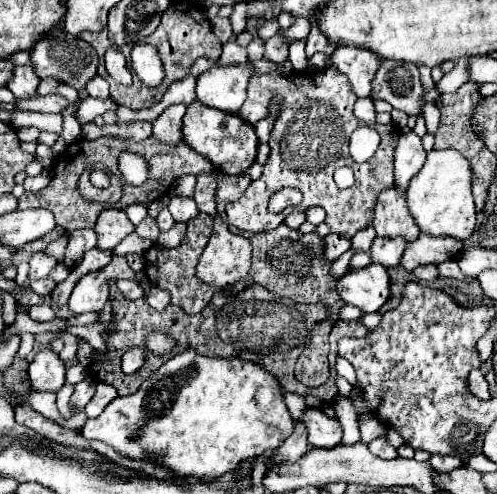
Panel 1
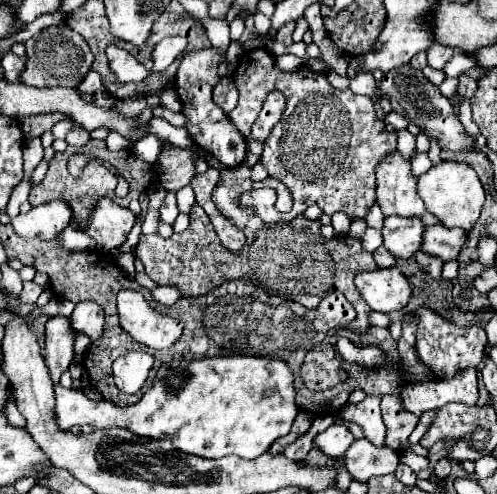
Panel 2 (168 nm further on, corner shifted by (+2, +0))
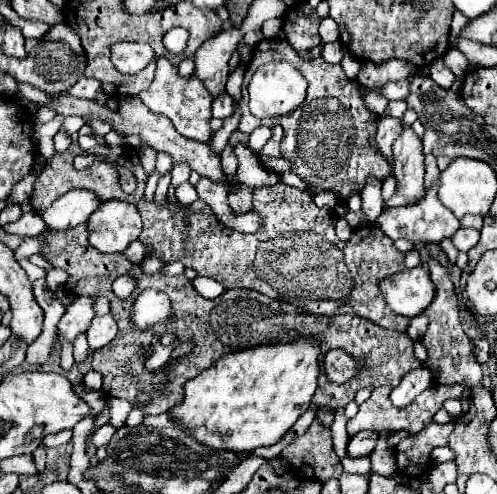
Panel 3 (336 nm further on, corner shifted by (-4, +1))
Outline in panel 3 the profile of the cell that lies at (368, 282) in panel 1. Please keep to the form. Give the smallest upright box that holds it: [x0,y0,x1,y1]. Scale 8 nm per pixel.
[381,265,435,317]

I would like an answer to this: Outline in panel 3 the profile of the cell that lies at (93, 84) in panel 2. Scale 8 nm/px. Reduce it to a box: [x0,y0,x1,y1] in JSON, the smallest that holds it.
[67,77,101,99]

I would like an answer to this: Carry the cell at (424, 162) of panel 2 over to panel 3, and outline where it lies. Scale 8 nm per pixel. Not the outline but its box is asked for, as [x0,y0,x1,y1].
[377,187,461,243]

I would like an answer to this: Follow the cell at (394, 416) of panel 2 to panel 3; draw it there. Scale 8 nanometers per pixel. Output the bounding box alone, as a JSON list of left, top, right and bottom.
[395,421,455,477]

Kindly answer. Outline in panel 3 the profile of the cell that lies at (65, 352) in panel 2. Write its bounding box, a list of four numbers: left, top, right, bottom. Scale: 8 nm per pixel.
[59,297,95,341]

